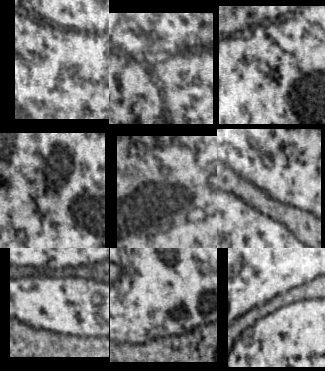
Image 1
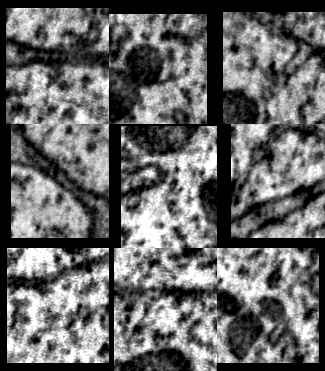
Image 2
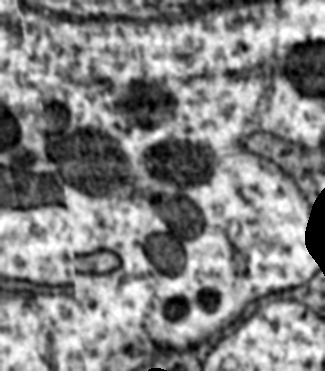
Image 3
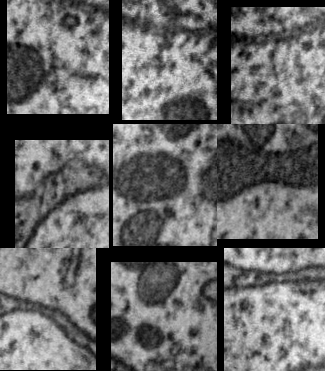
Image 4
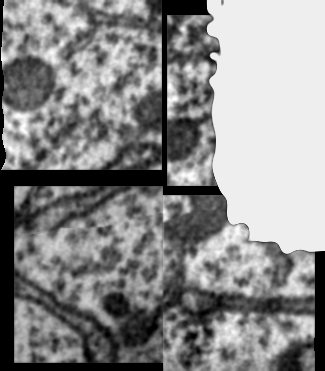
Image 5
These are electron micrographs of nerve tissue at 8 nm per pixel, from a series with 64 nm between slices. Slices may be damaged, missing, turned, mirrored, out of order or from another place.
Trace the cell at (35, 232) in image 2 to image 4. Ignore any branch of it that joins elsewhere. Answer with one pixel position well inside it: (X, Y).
(39, 355)

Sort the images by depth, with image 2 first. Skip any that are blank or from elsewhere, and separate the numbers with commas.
2, 5, 1, 4, 3

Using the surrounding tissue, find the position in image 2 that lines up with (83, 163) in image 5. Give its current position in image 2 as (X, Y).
(296, 170)

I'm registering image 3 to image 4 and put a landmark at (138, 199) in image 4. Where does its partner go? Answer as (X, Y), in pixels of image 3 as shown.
(187, 186)

